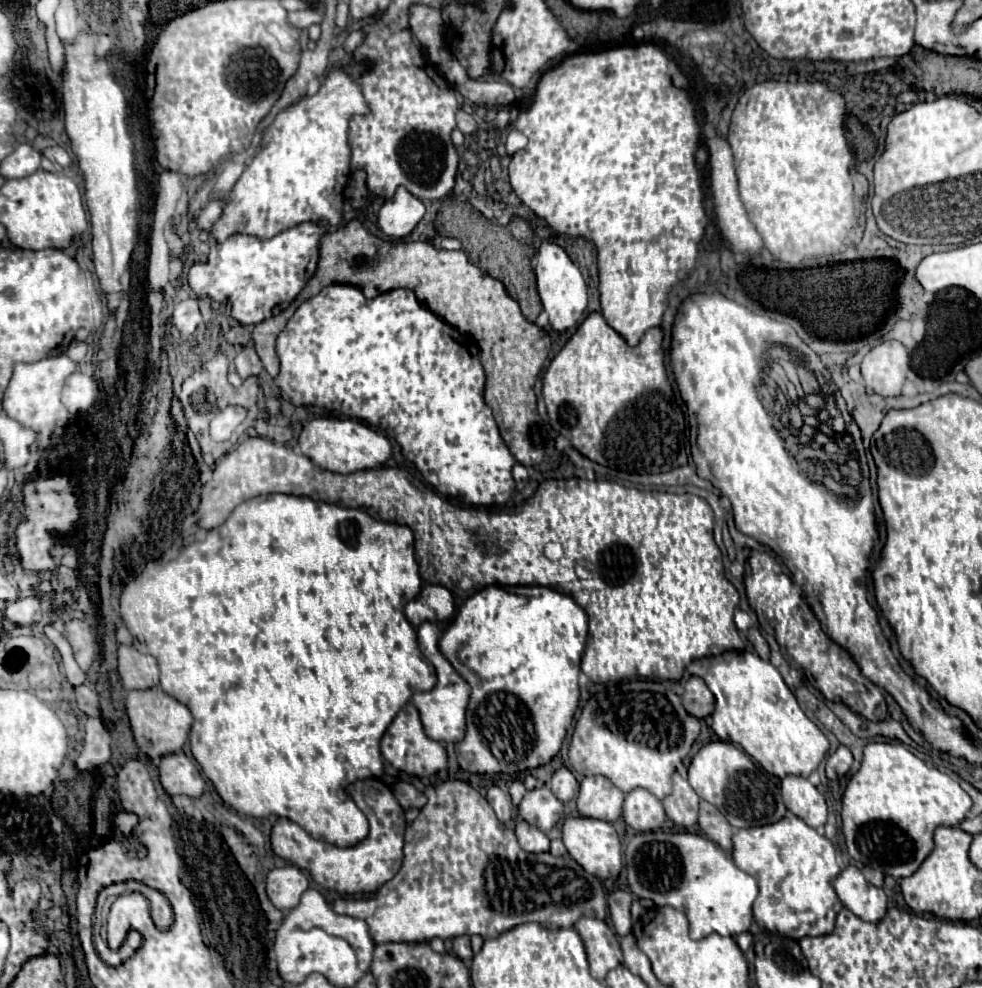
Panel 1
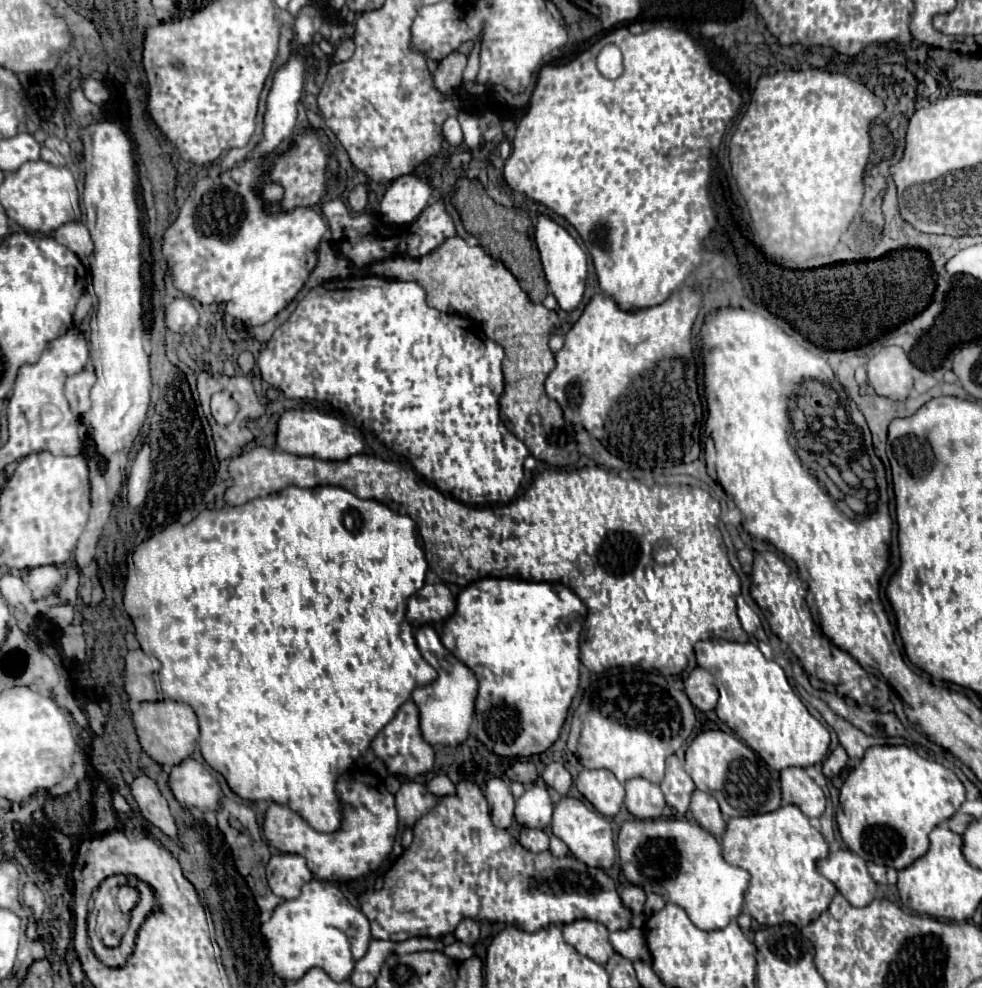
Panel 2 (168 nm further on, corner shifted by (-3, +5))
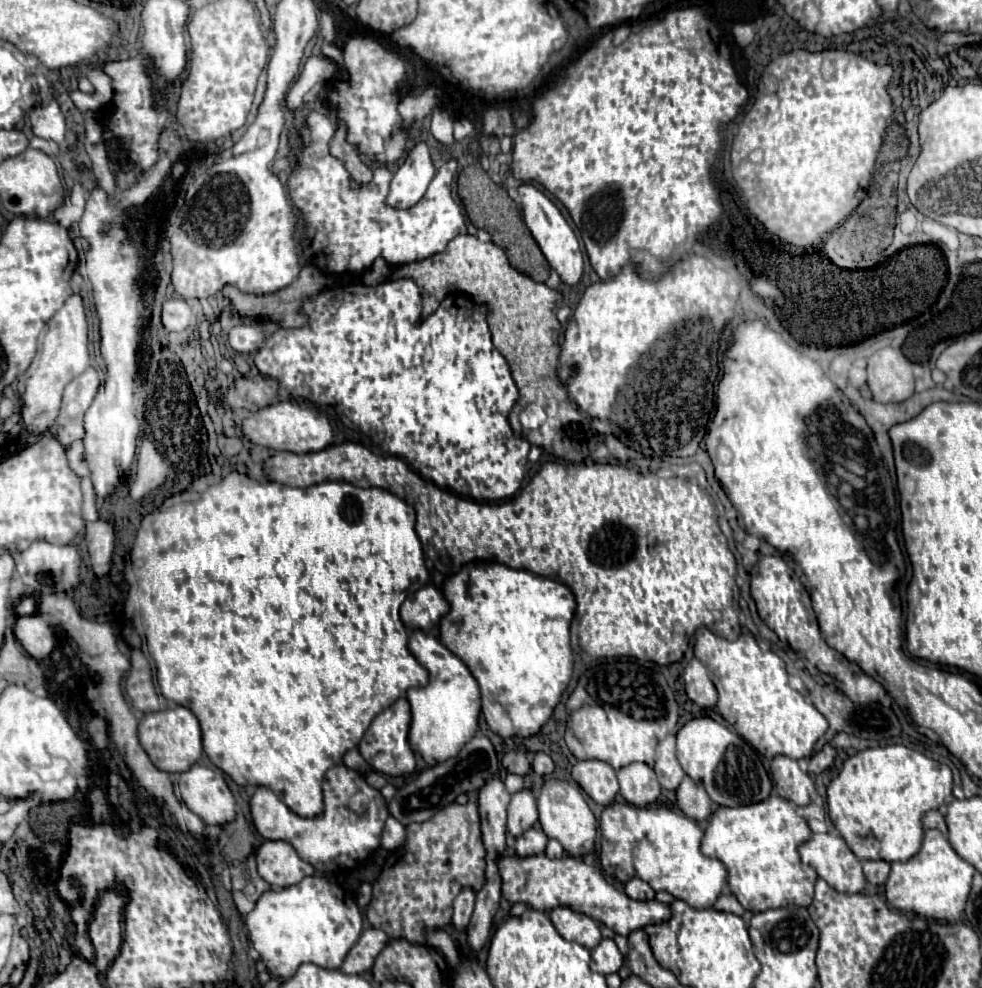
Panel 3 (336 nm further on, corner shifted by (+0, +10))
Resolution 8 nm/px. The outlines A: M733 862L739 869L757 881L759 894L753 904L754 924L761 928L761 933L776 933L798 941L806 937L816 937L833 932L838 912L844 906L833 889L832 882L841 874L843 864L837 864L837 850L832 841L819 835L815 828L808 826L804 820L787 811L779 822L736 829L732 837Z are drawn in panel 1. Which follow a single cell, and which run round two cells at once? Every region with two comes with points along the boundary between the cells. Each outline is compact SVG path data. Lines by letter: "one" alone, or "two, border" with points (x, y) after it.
A: one

